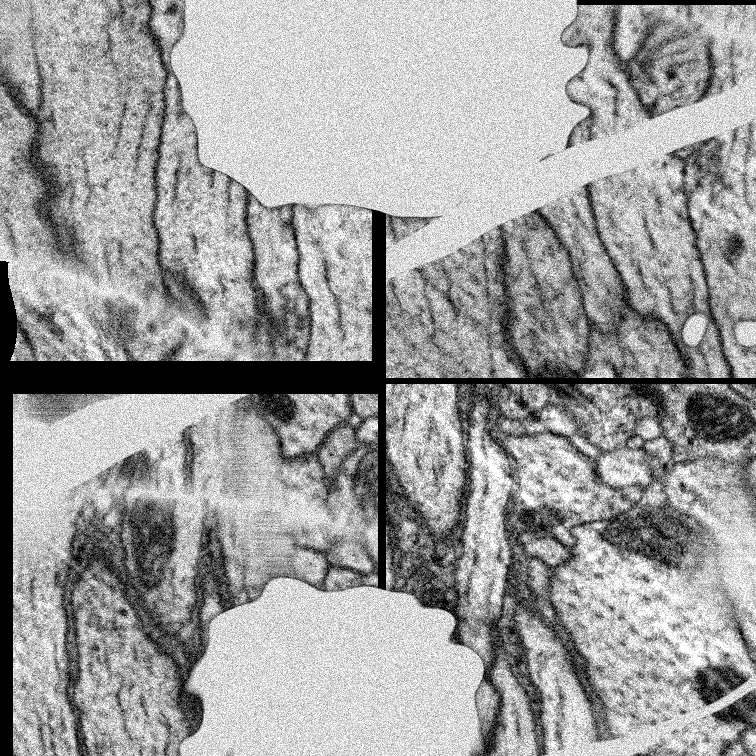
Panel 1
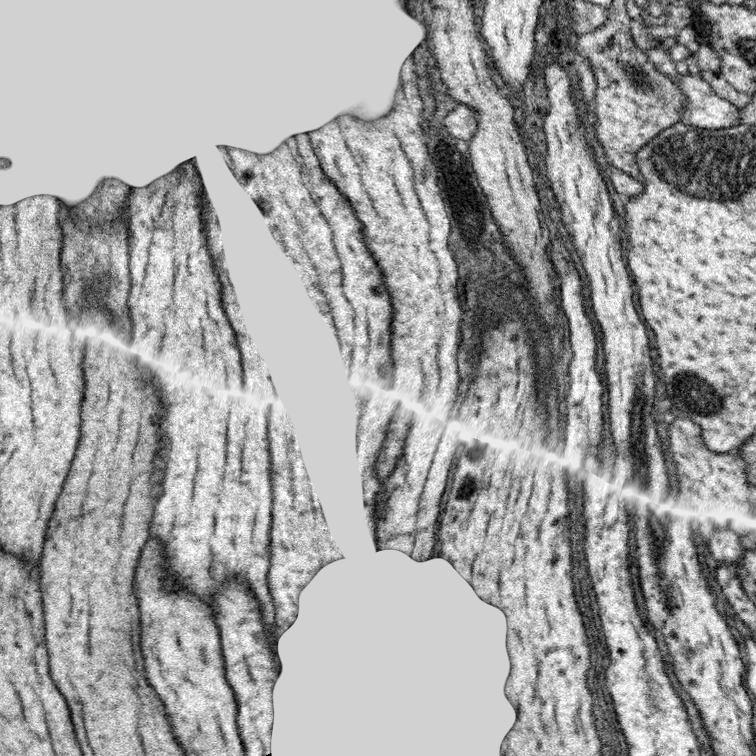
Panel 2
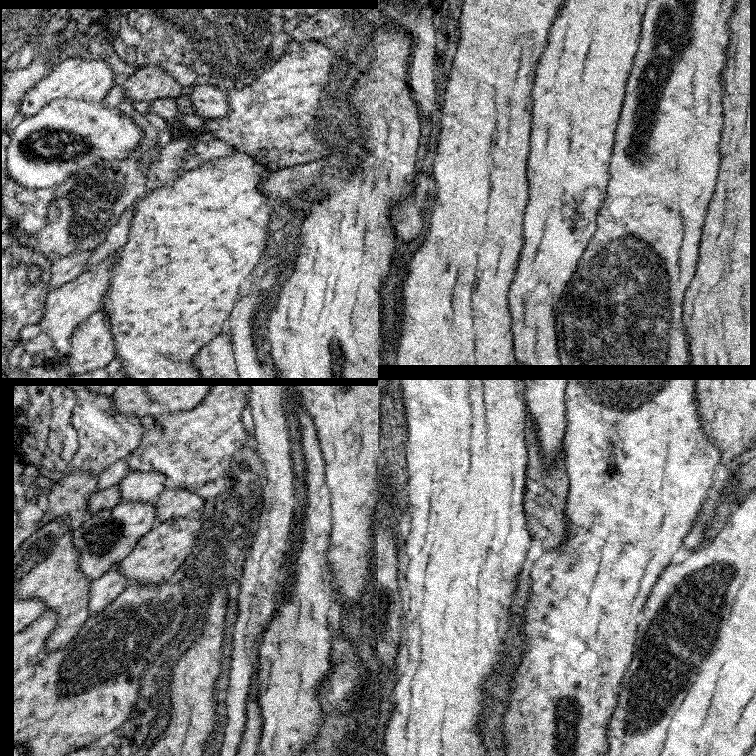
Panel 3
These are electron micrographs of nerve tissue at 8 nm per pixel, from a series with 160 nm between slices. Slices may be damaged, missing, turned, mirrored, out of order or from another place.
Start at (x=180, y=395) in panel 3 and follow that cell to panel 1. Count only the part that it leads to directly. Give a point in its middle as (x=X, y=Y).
(x=643, y=602)

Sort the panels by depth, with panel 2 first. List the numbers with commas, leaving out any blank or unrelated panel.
2, 1, 3

